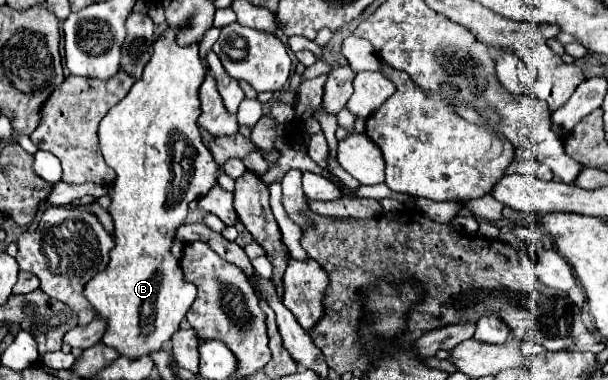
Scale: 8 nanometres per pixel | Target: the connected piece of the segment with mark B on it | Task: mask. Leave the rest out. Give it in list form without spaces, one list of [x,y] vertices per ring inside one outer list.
[[[166,29],[166,33],[154,43],[154,53],[144,67],[142,77],[132,85],[130,93],[100,121],[100,151],[108,167],[112,167],[116,173],[114,183],[108,185],[108,213],[114,221],[114,247],[110,251],[108,267],[84,285],[84,297],[90,301],[96,315],[106,319],[102,343],[128,359],[140,359],[160,351],[164,343],[178,331],[180,321],[196,299],[196,287],[184,281],[182,267],[170,249],[176,241],[176,229],[186,219],[188,203],[204,195],[218,181],[218,165],[212,159],[212,153],[204,147],[196,125],[202,113],[198,89],[204,81],[204,75],[206,65],[198,57],[198,45],[180,47],[174,41],[174,31]]]

